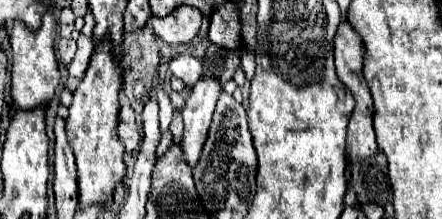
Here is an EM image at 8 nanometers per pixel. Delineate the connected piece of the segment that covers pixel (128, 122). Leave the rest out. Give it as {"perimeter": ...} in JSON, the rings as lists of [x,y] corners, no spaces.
{"perimeter":[[[120,101],[120,123],[118,123],[118,135],[126,145],[128,153],[134,153],[140,145],[140,127],[136,123],[134,109],[128,101]]]}

